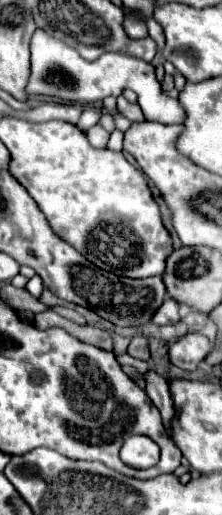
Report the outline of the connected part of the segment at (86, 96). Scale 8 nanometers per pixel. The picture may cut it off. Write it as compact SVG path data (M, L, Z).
M40 28L32 38L30 50L32 50L32 74L28 84L30 94L48 94L72 102L96 102L104 100L106 96L120 96L124 88L130 88L138 94L138 104L142 106L146 120L160 124L182 124L186 118L180 102L164 94L164 90L160 88L154 76L154 66L144 60L136 60L120 52L108 52L102 54L98 60L88 62L80 58L80 54L72 50L72 46L58 38L52 38L52 34L44 34L44 30Z

